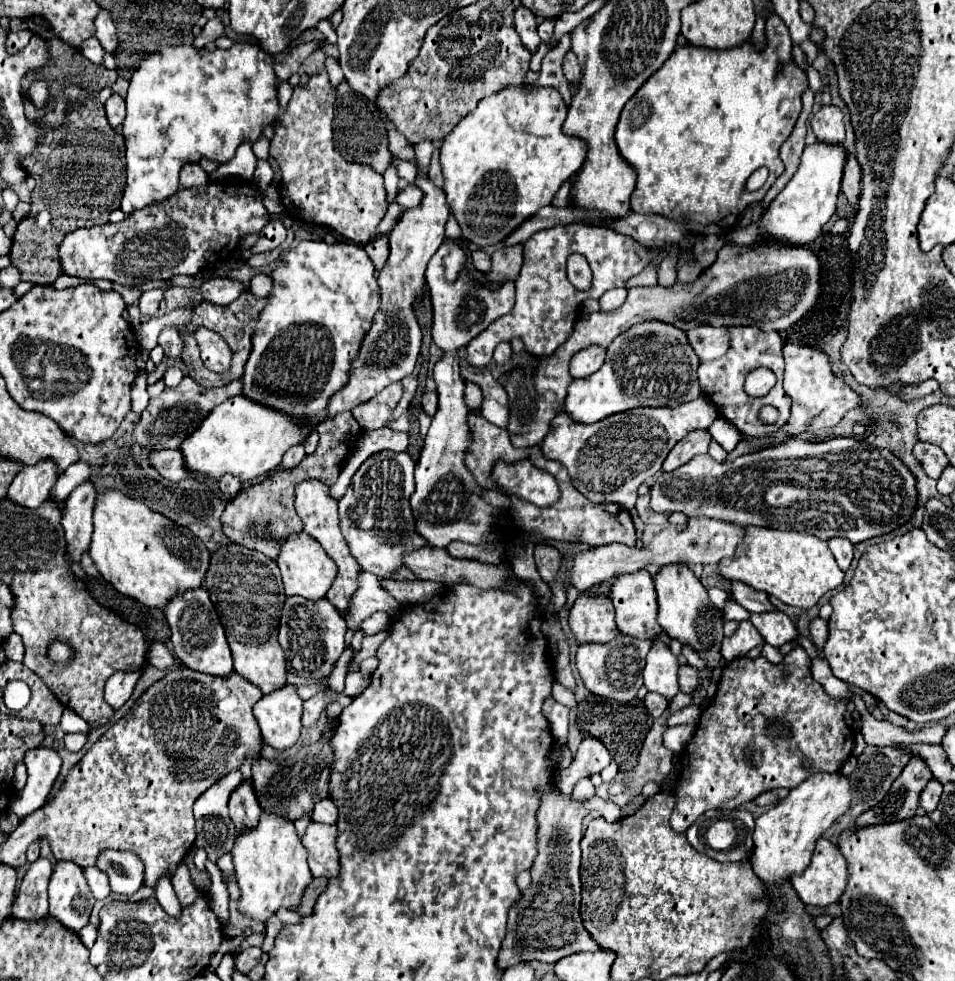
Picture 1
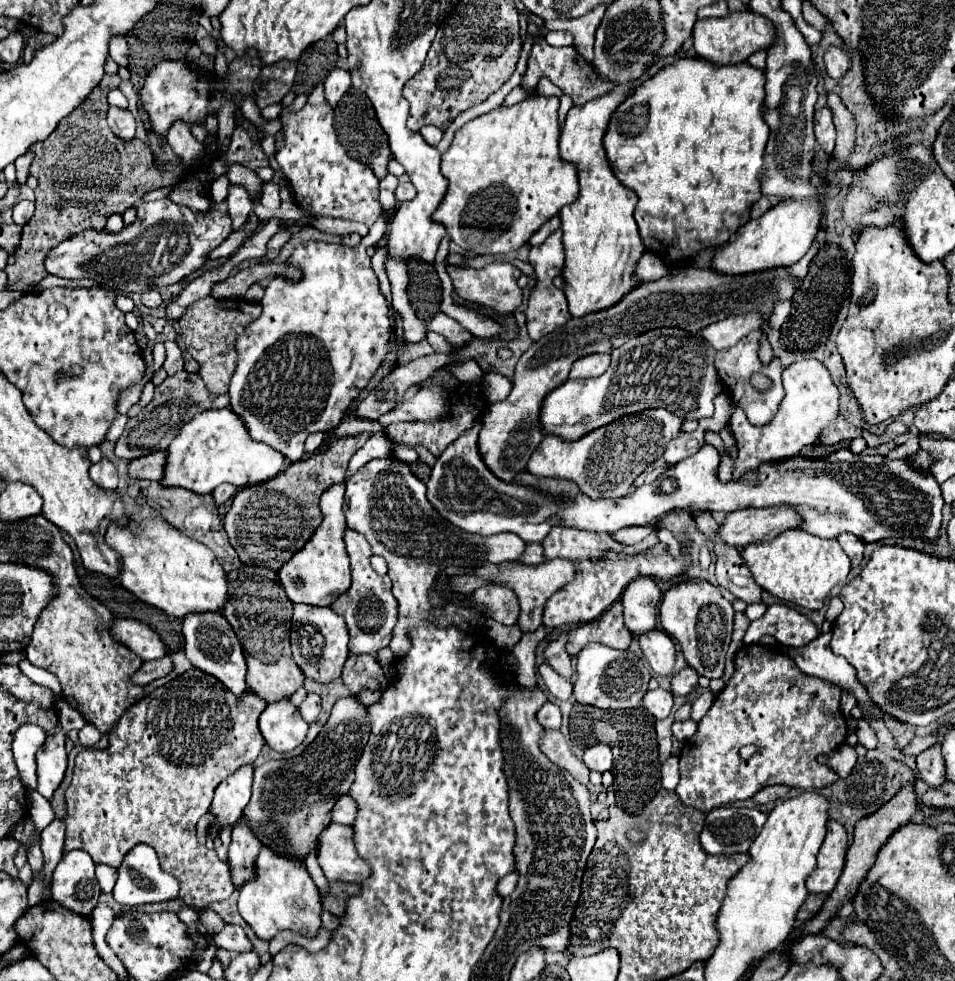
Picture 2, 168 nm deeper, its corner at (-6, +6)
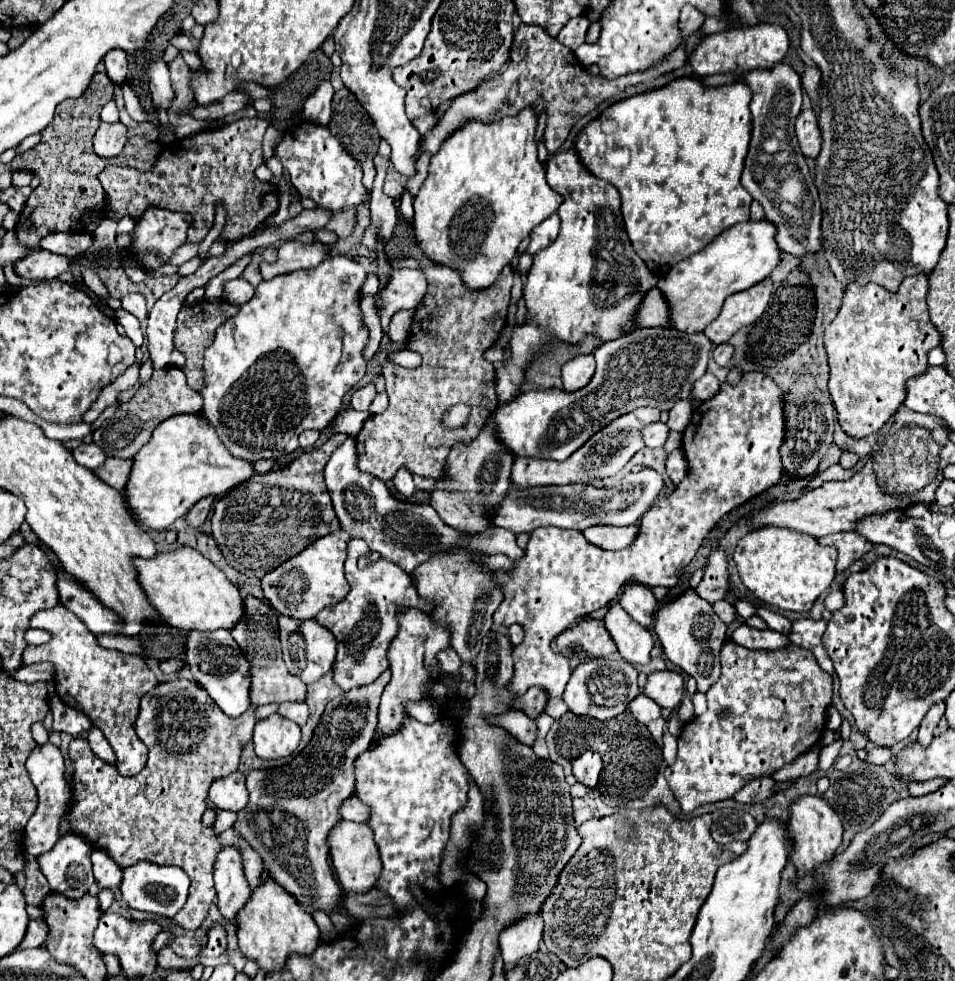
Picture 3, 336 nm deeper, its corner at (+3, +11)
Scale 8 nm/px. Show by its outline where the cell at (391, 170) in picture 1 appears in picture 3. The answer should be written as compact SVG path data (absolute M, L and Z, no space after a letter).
M339 253L323 259L313 269L299 269L269 281L261 281L255 295L239 307L239 313L217 329L213 345L205 351L205 405L201 415L209 419L221 441L235 457L249 461L287 455L291 443L305 429L325 429L341 409L341 401L357 385L367 367L363 349L369 329L361 311L365 267L351 255Z

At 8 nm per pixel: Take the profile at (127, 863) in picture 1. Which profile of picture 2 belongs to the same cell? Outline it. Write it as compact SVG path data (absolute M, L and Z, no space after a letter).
M138 844L136 848L132 848L126 856L122 866L118 868L118 882L114 886L112 896L116 898L116 902L124 904L124 906L142 906L142 904L154 904L154 902L168 902L168 900L176 900L180 892L180 884L178 878L170 876L168 872L164 872L160 868L158 856L156 852L146 846L146 844Z

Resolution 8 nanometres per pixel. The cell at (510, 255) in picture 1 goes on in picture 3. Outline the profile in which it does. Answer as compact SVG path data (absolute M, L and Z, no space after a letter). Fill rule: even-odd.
M421 257L419 261L429 287L425 299L415 311L411 341L407 347L421 351L425 359L417 369L405 369L393 363L383 365L389 407L381 415L371 415L357 437L361 471L369 471L387 481L395 477L401 465L411 473L437 479L451 447L459 441L475 439L499 405L495 395L495 369L485 361L483 353L493 345L505 325L515 279L513 267L505 265L491 287L471 291L465 287L457 269L429 263ZM423 329L429 337L423 337ZM457 403L469 405L471 413L463 427L449 429L443 423L443 415Z

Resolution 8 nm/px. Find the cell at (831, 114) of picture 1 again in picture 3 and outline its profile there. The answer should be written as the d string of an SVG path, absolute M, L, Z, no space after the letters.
M813 109L801 111L801 115L795 121L795 131L797 139L801 145L801 151L805 157L817 157L821 151L821 129L817 123L817 113Z

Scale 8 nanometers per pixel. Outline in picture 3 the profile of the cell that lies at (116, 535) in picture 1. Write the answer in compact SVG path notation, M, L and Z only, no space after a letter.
M177 547L171 551L157 553L151 559L135 557L137 581L147 595L153 609L161 615L163 623L181 629L231 629L243 615L243 597L239 589L219 571L209 559L205 559L193 547Z

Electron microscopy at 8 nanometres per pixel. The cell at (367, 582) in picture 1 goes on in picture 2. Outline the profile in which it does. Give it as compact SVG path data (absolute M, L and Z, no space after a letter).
M350 656L342 670L342 680L352 694L360 690L382 690L388 680L380 668L380 664L372 656Z

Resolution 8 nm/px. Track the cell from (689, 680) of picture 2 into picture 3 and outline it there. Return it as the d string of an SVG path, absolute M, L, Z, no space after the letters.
M669 669L651 673L645 685L645 695L655 699L665 709L675 709L685 695L683 677L677 671Z

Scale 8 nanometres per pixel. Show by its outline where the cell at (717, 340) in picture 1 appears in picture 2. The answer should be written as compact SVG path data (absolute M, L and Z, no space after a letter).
M758 312L734 314L734 316L728 316L726 320L714 322L708 328L704 328L702 338L708 340L716 350L724 350L734 346L748 332L760 330L760 328L762 328L762 316L758 316Z

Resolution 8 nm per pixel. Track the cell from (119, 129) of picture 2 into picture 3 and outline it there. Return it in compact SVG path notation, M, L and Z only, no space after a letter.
M101 121L93 139L93 149L97 155L115 157L121 153L125 143L127 143L127 127L121 121L117 123Z

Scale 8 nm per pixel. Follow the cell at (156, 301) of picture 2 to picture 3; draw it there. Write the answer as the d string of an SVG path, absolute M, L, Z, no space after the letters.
M129 293L121 299L121 305L125 311L133 313L139 321L147 319L147 301L145 301L145 295L143 293Z

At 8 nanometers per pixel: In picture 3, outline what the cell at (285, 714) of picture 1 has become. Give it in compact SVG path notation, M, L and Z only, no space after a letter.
M273 713L255 725L253 745L255 753L261 759L279 759L293 753L299 739L299 725L289 719L283 719L279 713Z

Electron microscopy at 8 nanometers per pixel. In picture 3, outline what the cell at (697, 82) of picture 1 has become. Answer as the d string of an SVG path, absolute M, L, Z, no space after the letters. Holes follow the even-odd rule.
M677 77L659 89L637 93L609 105L577 135L575 149L583 159L583 165L595 177L617 187L625 231L635 253L645 261L655 277L665 277L675 263L707 247L721 231L749 219L753 197L739 183L753 129L749 103L751 89L743 81L723 87L707 87L697 77ZM615 145L627 145L631 149L631 163L625 169L613 169L603 163L605 149Z

